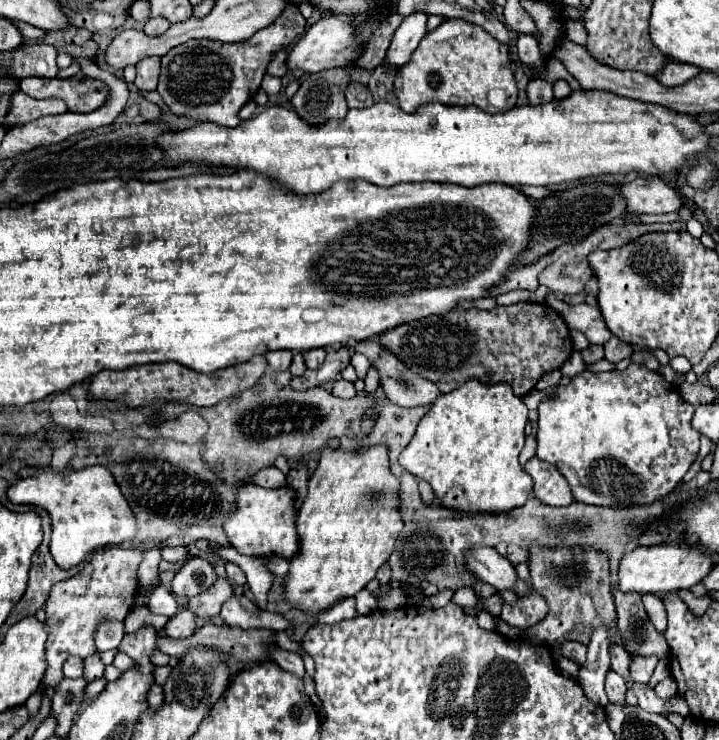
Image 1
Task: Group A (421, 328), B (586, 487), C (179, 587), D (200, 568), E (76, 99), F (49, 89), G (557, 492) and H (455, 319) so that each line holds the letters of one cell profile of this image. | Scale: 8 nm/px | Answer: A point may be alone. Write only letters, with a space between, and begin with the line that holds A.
A H
B
C D
E F
G

